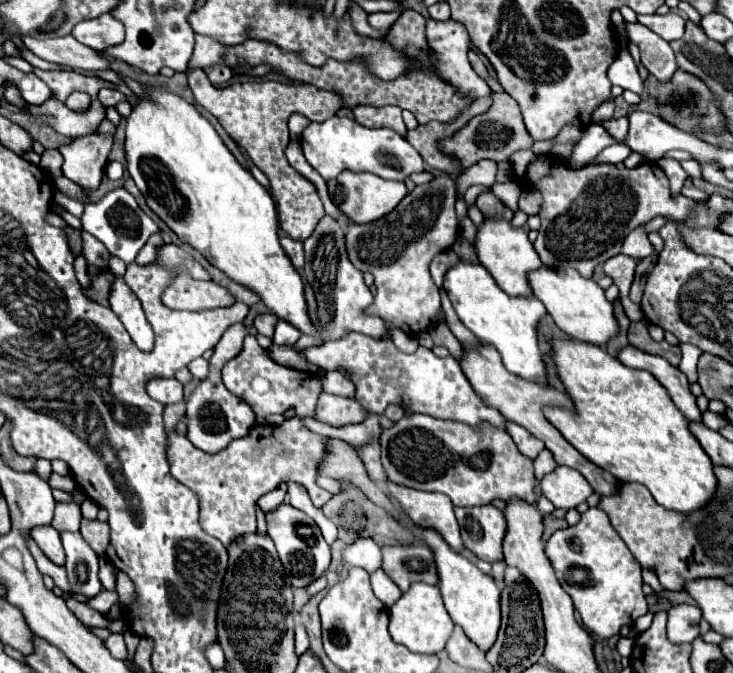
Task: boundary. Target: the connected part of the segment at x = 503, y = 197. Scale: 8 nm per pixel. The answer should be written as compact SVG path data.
M505 182L505 184L493 184L491 188L489 188L489 192L491 194L495 194L505 206L509 206L513 212L517 212L519 210L519 206L517 206L517 202L519 202L519 196L521 196L521 186L517 184L517 182Z

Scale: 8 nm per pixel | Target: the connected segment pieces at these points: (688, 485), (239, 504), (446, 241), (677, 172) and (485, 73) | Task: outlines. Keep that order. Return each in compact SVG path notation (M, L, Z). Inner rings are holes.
M553 342L555 364L577 412L545 408L547 420L587 460L621 482L639 482L667 510L691 514L717 492L713 462L689 430L687 418L673 406L667 390L647 370L625 368L605 348L585 342Z
M169 404L165 408L163 420L169 434L167 458L171 464L171 474L191 488L199 498L199 524L201 528L219 538L225 546L247 532L257 530L255 524L255 504L259 496L275 490L281 482L307 484L311 500L315 506L323 506L331 494L315 484L315 468L325 454L325 438L307 430L301 420L289 418L277 428L269 428L271 434L249 432L245 438L233 440L225 450L217 454L207 454L195 448L185 436L175 434L175 424L183 418L185 404Z
M437 174L433 182L415 186L387 216L371 224L351 224L347 228L349 258L359 270L369 270L375 276L377 294L365 314L379 316L415 338L433 324L445 324L439 288L429 274L429 264L437 254L449 250L459 236L455 200L453 178Z
M663 158L663 160L657 162L657 164L661 166L661 170L667 174L669 182L671 182L671 194L677 196L677 194L681 192L681 188L683 188L685 178L687 178L685 170L683 170L681 164L679 164L677 160L673 160L673 158Z
M469 50L468 58L469 62L471 62L471 66L473 66L473 70L475 70L481 78L491 78L491 74L489 74L489 68L487 68L485 60L483 60L475 50Z

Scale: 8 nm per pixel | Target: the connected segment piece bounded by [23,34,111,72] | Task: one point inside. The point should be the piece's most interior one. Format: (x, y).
(66, 50)

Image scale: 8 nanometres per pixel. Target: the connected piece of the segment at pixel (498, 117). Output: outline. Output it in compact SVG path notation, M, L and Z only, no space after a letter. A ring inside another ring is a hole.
M495 92L493 106L485 114L475 116L465 128L461 128L455 136L451 136L443 142L443 150L457 156L461 160L463 168L469 168L471 164L475 164L481 158L491 158L497 162L509 160L509 156L513 152L527 150L531 146L533 146L533 138L525 128L521 108L513 98L509 98L507 92Z

